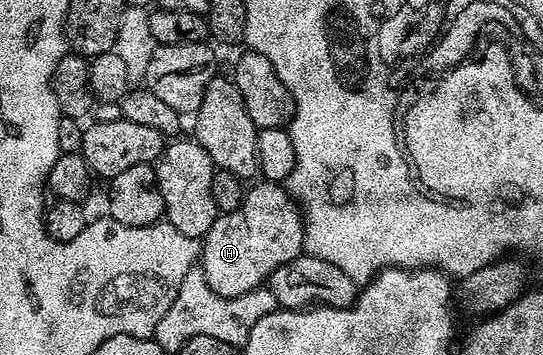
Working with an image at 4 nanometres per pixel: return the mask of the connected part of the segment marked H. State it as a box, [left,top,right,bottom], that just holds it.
[198,180,304,300]

